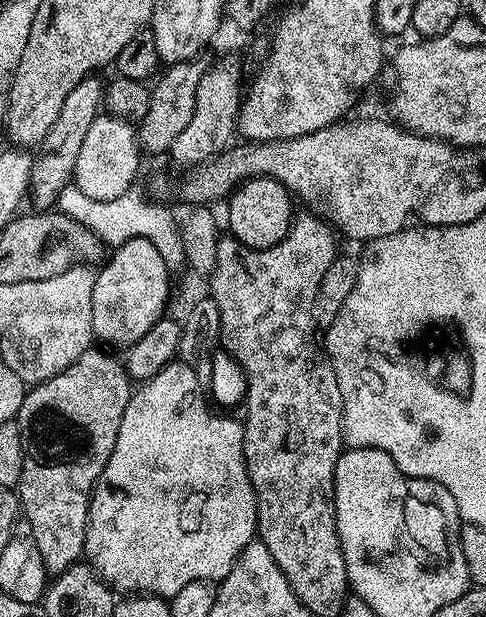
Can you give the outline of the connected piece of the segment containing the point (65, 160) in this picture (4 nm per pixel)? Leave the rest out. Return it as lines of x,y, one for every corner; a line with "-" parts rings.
87,77
67,93
67,101
63,101
63,109
59,109
59,117
55,117
55,125
47,129
47,137
39,144
33,160
33,172
29,182
31,199
38,203
38,208
45,209
58,198
64,188
74,182
79,161
79,149
91,129
91,121
102,114
105,101
105,83
97,77

